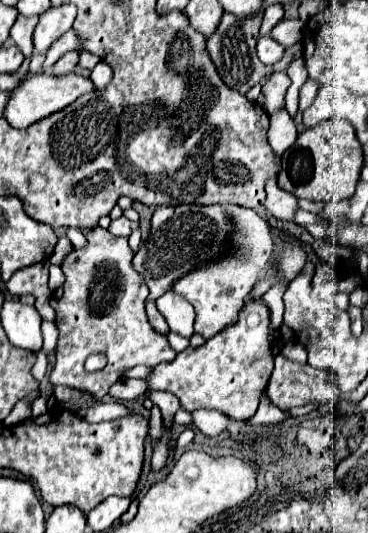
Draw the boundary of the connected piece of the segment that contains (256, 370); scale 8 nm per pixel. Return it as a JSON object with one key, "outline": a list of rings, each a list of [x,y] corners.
{"outline":[[[246,298],[242,310],[238,312],[238,320],[230,326],[226,326],[222,332],[206,340],[200,348],[188,346],[182,350],[174,362],[160,364],[154,368],[154,372],[148,376],[148,390],[168,390],[180,398],[180,404],[186,412],[208,408],[208,410],[220,410],[228,414],[234,420],[246,420],[250,418],[260,402],[260,394],[266,388],[270,374],[274,370],[274,354],[270,346],[270,310],[262,302],[262,298]]]}

